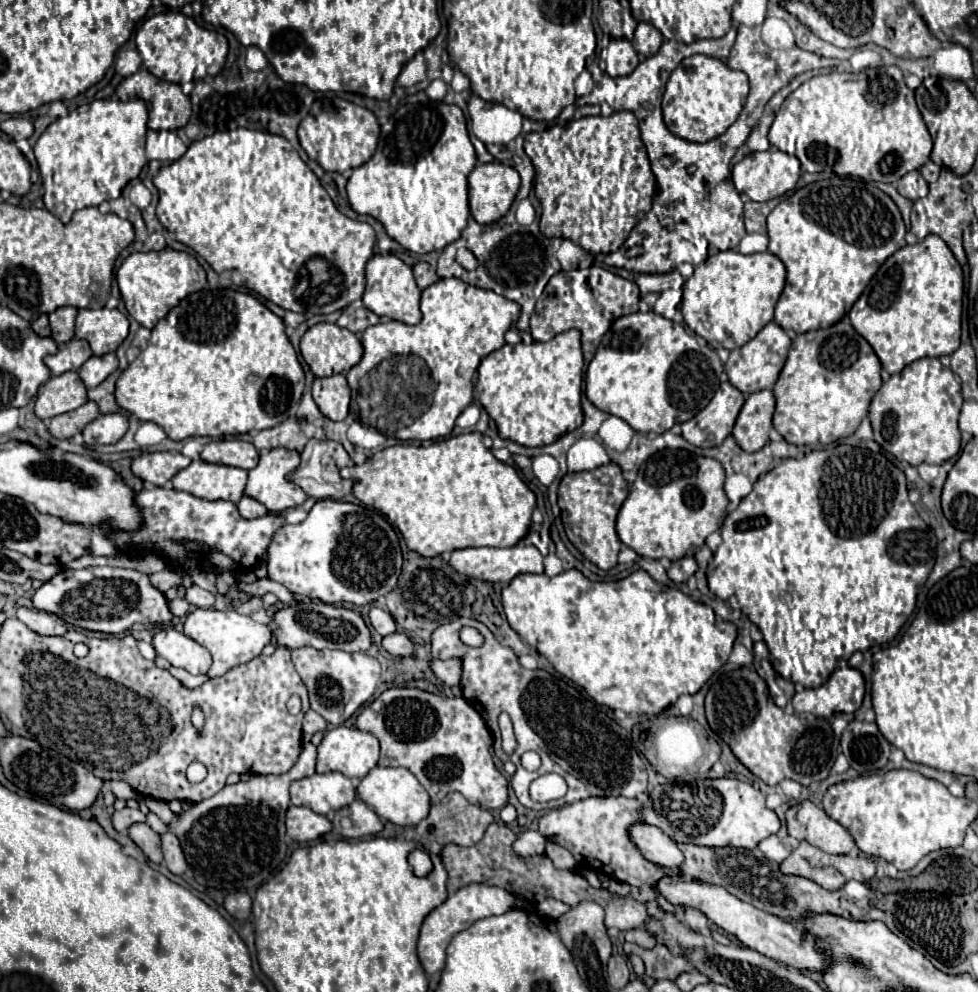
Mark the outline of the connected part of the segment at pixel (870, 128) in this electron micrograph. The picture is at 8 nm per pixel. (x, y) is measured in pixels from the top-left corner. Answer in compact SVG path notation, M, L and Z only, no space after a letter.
M877 67L867 69L861 77L853 77L849 73L827 73L809 79L799 89L795 89L783 102L783 109L777 113L769 129L769 141L773 147L795 155L797 145L803 141L811 141L811 163L801 163L803 171L819 173L829 171L839 177L859 177L883 183L895 183L905 173L921 169L923 163L929 161L931 155L931 135L923 123L923 117L915 103L915 93L905 85L903 73L899 67Z

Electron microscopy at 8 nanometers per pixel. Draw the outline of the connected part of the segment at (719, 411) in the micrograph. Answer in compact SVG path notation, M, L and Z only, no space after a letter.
M721 383L711 403L681 425L683 439L695 447L717 447L731 433L745 397L731 383Z

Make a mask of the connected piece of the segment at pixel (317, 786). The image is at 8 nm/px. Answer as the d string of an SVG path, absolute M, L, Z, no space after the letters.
M315 773L307 779L297 779L289 791L293 805L309 807L321 815L331 815L357 797L353 781L341 773Z

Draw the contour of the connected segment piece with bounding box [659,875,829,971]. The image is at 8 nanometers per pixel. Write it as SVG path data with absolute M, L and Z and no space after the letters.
M665 875L665 877L661 877L659 891L673 905L695 907L695 909L703 911L711 923L715 923L725 933L735 935L745 947L751 947L779 963L791 965L795 969L811 969L811 971L825 971L829 967L825 955L815 951L815 945L813 945L815 937L811 937L811 935L803 937L801 925L779 919L777 915L771 915L767 911L759 911L757 907L743 903L741 899L735 899L735 895L731 895L723 887L709 885L709 883L695 881L695 879L687 881L687 879L681 879L679 875Z

